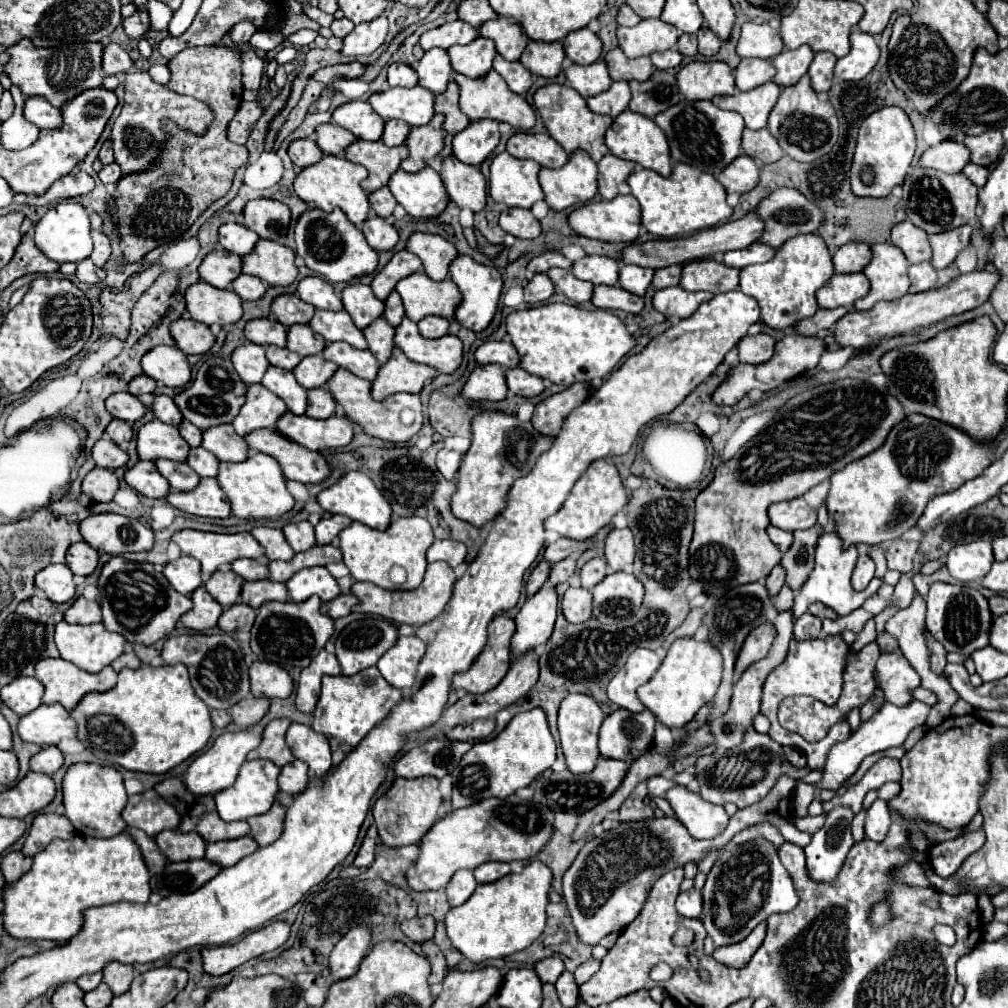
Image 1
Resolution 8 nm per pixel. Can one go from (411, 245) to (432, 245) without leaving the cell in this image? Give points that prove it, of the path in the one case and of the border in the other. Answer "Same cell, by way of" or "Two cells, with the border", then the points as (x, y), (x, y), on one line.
Same cell, by way of (432, 244)

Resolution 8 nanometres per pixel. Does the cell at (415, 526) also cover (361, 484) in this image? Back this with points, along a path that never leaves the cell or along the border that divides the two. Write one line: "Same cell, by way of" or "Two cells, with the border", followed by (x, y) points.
Two cells, with the border (353, 521), (361, 522), (362, 524), (369, 526), (370, 528), (375, 528), (376, 530), (382, 531), (388, 528), (389, 523), (392, 522), (393, 519)

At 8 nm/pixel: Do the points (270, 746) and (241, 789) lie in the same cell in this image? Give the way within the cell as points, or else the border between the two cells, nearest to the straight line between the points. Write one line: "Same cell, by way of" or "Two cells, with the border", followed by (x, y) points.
Two cells, with the border (247, 761), (255, 759), (270, 760), (270, 762), (273, 762), (274, 764), (276, 764), (276, 766), (281, 767)

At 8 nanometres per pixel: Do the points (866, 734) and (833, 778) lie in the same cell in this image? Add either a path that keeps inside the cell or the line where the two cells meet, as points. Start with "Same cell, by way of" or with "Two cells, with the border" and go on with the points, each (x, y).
Same cell, by way of (849, 753)

